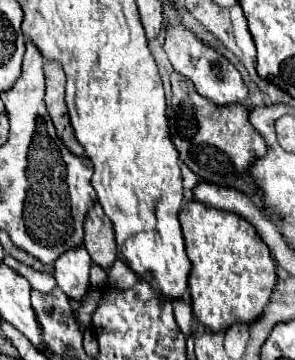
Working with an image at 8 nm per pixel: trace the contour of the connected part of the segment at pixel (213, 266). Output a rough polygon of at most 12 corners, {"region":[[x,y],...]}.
{"region":[[179,213],[193,313],[211,331],[253,323],[275,261],[241,215]]}

